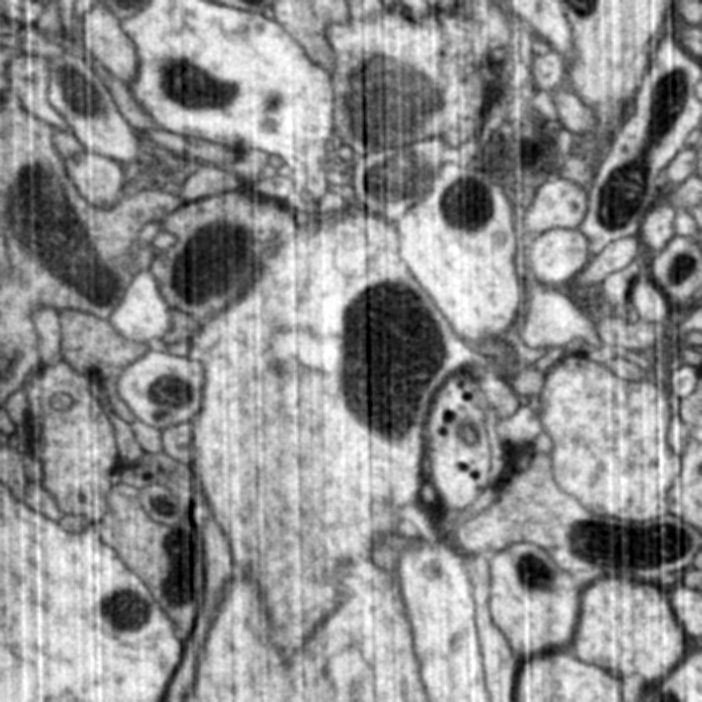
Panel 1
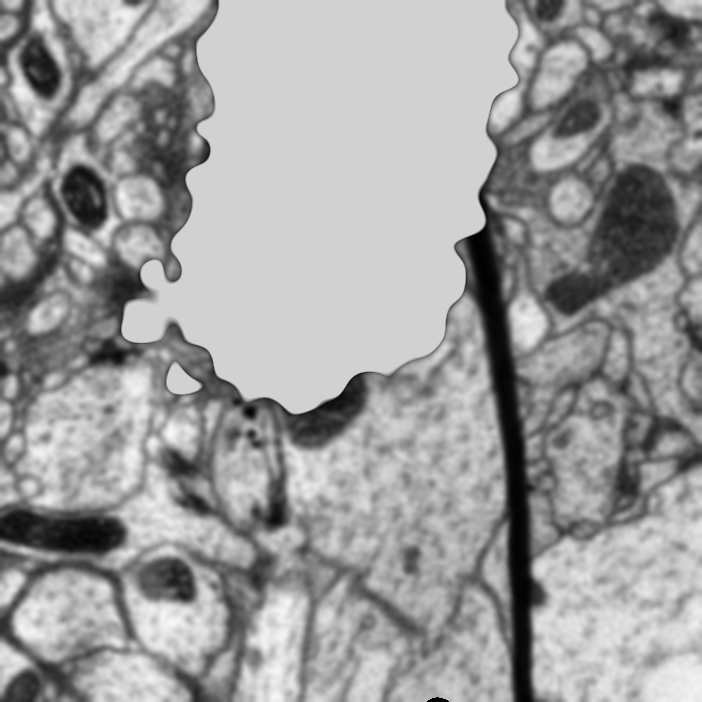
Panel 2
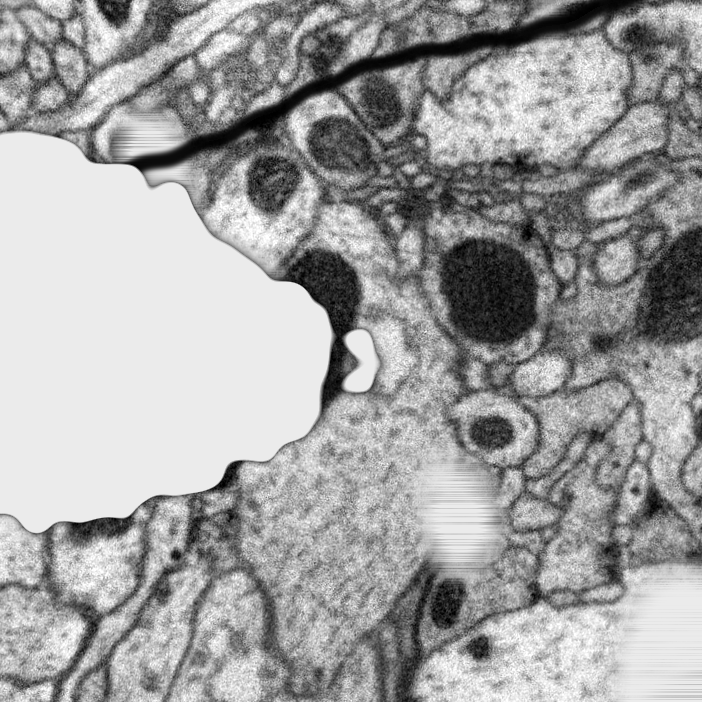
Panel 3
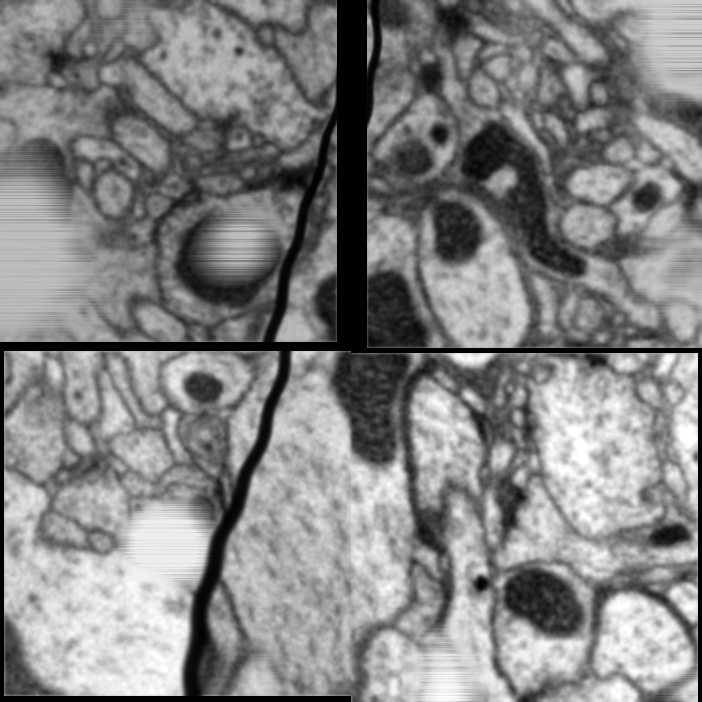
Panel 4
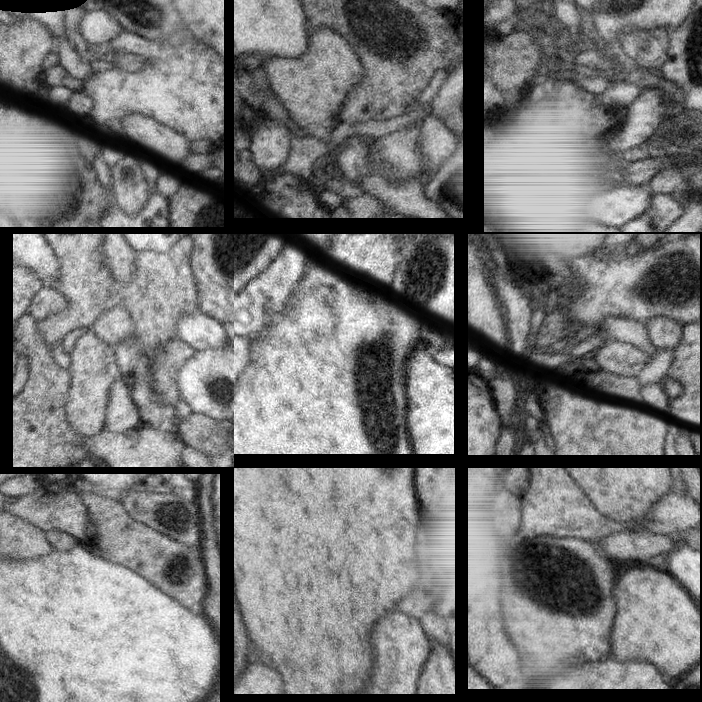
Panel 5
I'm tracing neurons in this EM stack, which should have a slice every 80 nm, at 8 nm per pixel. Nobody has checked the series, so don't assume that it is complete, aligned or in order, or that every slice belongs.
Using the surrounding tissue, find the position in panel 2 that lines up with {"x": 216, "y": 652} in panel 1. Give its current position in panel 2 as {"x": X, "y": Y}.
{"x": 503, "y": 622}

